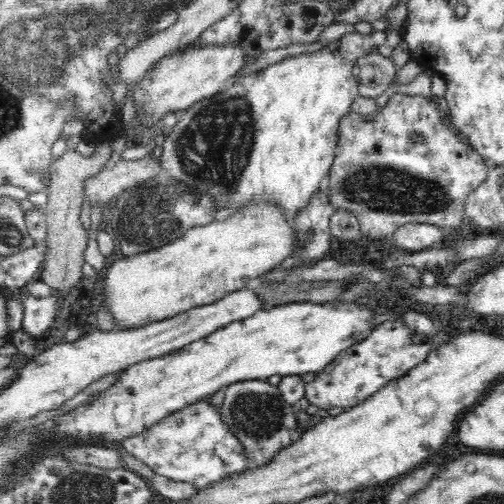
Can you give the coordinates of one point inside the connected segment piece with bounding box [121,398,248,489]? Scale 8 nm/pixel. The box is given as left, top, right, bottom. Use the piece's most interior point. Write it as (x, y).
(193, 445)

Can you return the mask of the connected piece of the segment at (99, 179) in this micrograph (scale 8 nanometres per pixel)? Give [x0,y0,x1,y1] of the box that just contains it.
[85,138,162,206]

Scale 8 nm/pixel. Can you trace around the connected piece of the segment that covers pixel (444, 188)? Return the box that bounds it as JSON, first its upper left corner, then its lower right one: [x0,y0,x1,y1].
[327,93,490,241]

